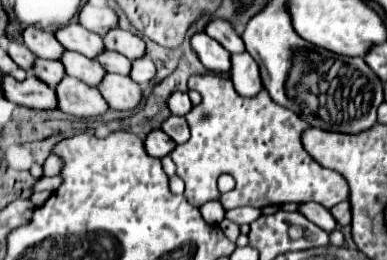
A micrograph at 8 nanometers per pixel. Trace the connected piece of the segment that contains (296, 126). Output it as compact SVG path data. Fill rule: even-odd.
M214 73L192 75L192 79L188 79L188 89L198 91L202 95L202 103L192 107L192 111L186 115L192 137L184 145L176 145L174 151L170 153L170 157L176 163L176 175L186 183L184 197L188 199L190 205L200 207L202 203L206 203L210 199L220 199L222 207L228 211L228 209L236 209L242 205L262 209L266 205L316 201L316 203L324 205L326 209L330 209L330 207L338 205L340 201L348 199L348 183L344 181L344 177L336 171L324 169L304 151L304 147L300 143L300 135L310 125L304 119L300 119L296 113L292 113L290 109L274 103L270 99L268 91L262 89L260 95L242 97L234 91L230 77L214 75ZM222 173L232 175L236 181L236 187L228 193L220 193L218 185L216 185L216 181Z

